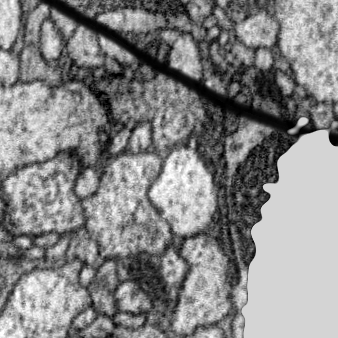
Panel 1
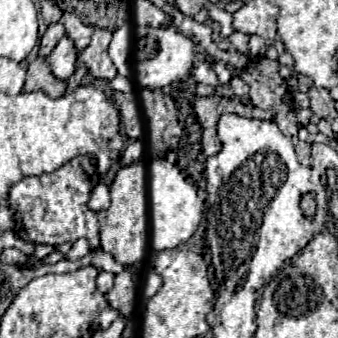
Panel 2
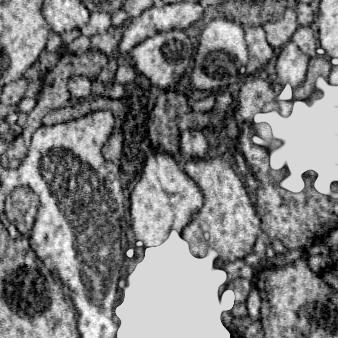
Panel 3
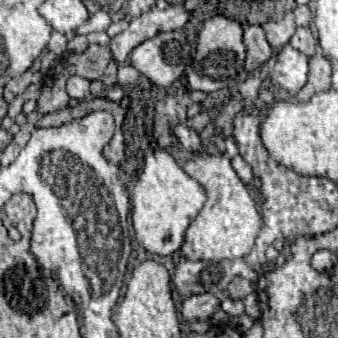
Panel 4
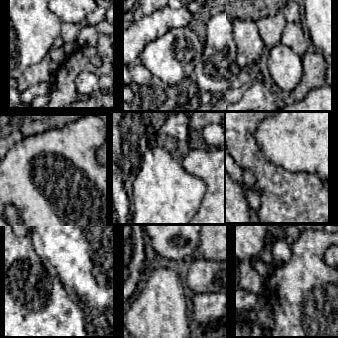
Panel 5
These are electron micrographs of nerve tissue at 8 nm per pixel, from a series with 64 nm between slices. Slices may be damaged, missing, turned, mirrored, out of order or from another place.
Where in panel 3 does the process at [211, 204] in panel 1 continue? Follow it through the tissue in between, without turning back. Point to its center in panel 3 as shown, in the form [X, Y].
[166, 199]

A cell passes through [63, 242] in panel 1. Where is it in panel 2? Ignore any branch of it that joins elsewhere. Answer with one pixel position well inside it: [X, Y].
[79, 249]

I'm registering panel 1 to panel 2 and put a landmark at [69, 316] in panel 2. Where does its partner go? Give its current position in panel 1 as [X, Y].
[57, 312]

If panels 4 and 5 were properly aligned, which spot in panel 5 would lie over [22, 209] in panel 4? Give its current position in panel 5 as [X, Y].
[14, 212]

